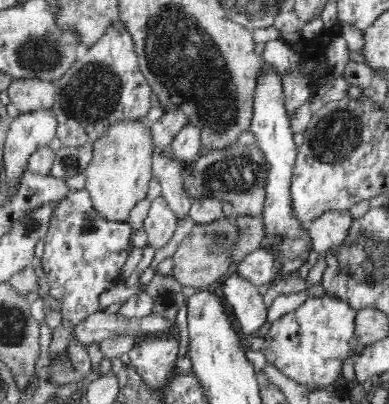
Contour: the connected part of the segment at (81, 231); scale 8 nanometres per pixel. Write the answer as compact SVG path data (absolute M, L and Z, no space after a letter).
M84 188L73 191L48 214L41 266L48 293L58 300L62 318L71 324L88 316L103 313L101 294L119 282L119 272L127 260L130 226L105 222L92 207L90 194Z

